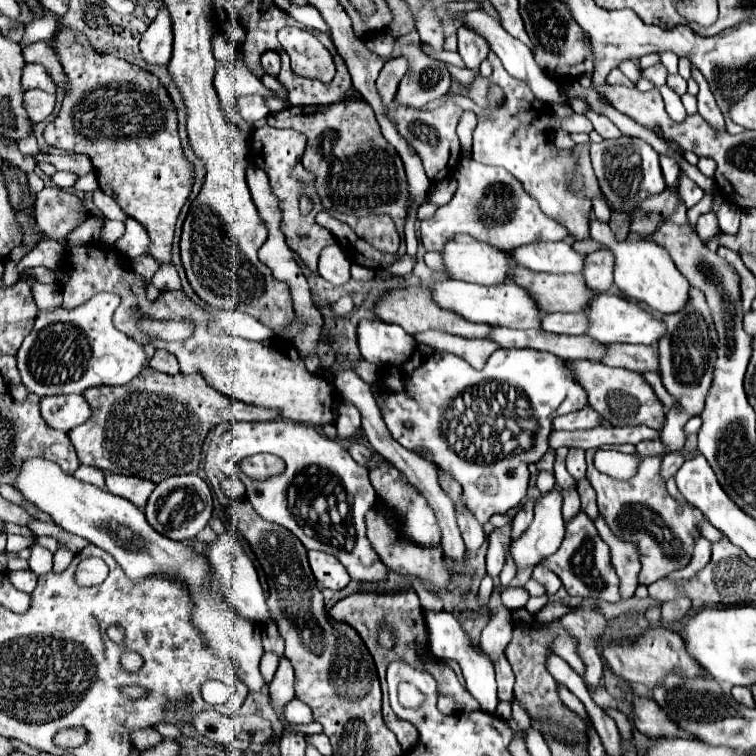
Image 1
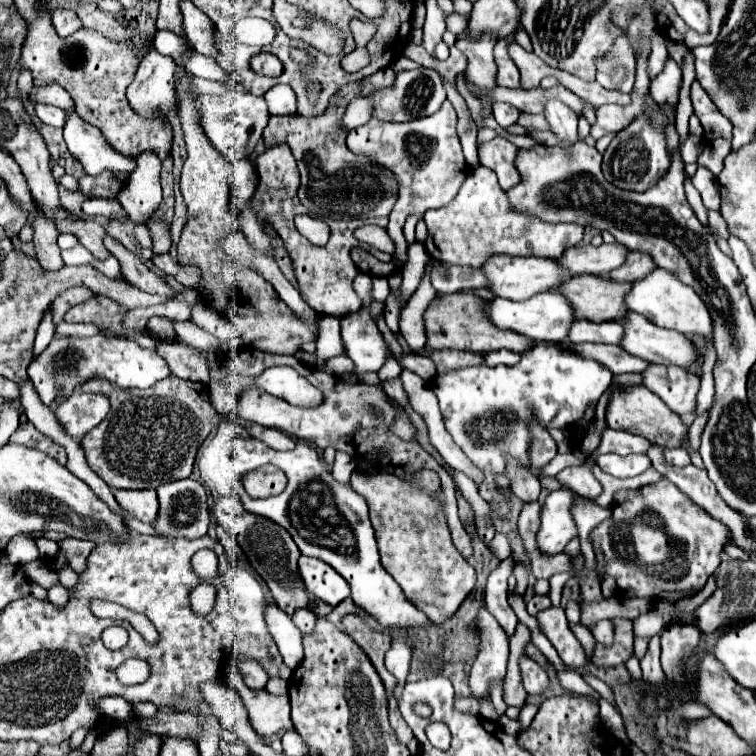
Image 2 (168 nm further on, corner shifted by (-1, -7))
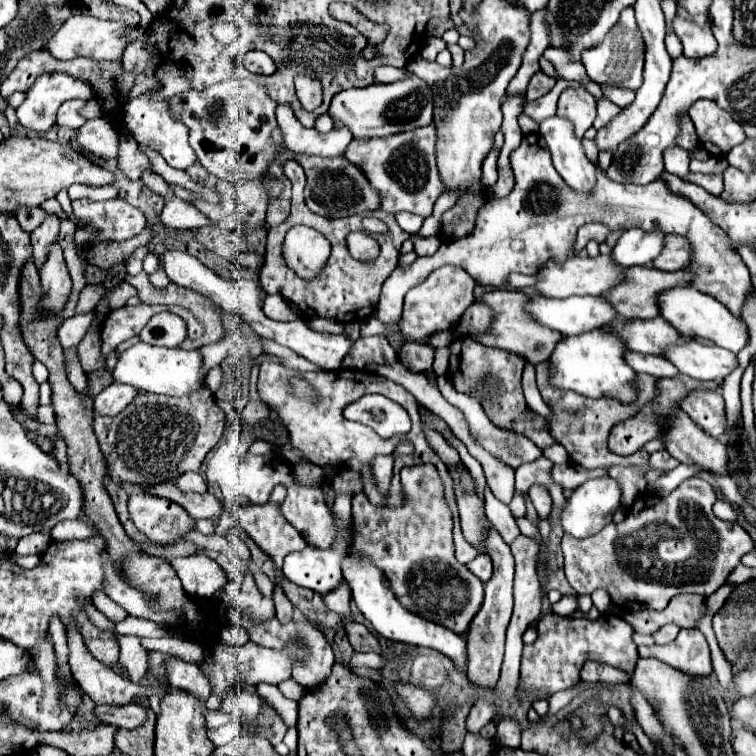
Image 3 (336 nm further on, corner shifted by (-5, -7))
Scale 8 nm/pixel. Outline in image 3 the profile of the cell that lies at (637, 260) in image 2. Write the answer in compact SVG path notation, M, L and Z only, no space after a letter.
M670 234L666 238L666 248L664 252L654 260L654 268L662 268L666 272L670 270L684 270L690 264L690 242L684 236L674 236Z

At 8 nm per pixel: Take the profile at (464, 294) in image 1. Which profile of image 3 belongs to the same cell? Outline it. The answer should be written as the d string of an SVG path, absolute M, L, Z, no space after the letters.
M534 296L526 310L542 324L564 336L584 334L610 324L618 318L616 310L604 296L570 296L566 300L550 300Z

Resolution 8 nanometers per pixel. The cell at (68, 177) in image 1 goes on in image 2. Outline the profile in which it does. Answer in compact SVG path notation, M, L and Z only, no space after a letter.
M102 172L96 178L82 176L78 180L78 192L92 198L112 198L120 192L120 186L118 186L118 180L110 172Z

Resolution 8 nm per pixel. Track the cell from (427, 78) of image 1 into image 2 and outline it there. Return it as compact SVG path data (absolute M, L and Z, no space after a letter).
M416 68L416 70L406 70L406 72L396 74L394 86L370 94L370 98L374 100L376 118L386 120L386 122L408 122L408 120L424 118L438 112L442 102L446 100L446 88L442 84L442 78L434 70Z

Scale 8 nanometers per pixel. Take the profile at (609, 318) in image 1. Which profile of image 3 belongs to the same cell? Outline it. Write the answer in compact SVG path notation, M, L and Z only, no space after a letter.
M694 340L668 348L664 356L682 374L696 380L724 380L738 366L734 352L720 346L704 346Z

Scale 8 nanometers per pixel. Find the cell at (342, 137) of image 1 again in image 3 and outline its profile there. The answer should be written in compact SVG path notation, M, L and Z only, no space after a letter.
M280 128L274 130L274 140L276 144L280 146L280 154L278 158L272 162L272 166L268 168L268 174L274 174L278 178L284 180L284 192L282 196L268 208L266 212L266 224L268 228L274 226L274 224L280 224L284 220L284 216L278 216L278 208L288 208L290 206L290 180L286 180L284 172L282 172L282 164L286 160L296 160L304 172L306 172L306 188L304 188L304 198L306 198L306 206L314 212L314 214L320 214L320 216L326 216L326 218L342 218L342 216L352 216L352 214L364 214L368 210L378 210L380 208L380 198L378 194L372 190L370 182L366 180L366 176L354 166L350 164L344 156L338 156L338 158L320 158L320 156L302 156L302 154L294 154L290 152L286 146L284 146L284 140L282 140L282 132Z

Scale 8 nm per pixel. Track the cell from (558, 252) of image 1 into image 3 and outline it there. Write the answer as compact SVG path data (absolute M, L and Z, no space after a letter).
M640 228L624 230L616 242L612 256L622 266L650 266L666 246L664 232L642 232Z

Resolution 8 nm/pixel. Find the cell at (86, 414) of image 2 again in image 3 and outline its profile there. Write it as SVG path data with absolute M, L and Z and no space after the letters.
M112 382L108 388L104 388L96 400L94 400L94 412L102 416L116 416L122 412L134 398L138 396L138 388L128 384Z

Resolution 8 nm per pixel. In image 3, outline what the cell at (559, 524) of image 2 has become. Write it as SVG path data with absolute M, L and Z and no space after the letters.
M602 476L602 478L584 482L580 488L572 492L572 496L568 498L566 510L560 514L564 532L572 534L574 538L588 538L588 536L598 534L608 522L612 522L614 512L620 508L620 500L622 500L622 488L614 478Z

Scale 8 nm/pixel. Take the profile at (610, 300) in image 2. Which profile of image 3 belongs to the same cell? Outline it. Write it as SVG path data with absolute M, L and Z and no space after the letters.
M632 266L626 268L626 280L612 290L608 290L604 296L610 300L610 304L616 308L616 312L626 318L656 318L658 316L658 292L666 288L676 288L682 284L690 284L694 274L690 270L678 270L678 272L664 272L658 268L648 268L648 266Z

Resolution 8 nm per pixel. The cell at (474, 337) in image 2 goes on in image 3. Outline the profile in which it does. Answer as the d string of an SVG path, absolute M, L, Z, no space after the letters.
M500 288L500 290L488 292L480 302L486 302L488 306L492 306L494 324L488 334L474 336L474 338L486 346L506 348L508 352L516 352L516 354L524 356L532 364L540 364L550 358L550 352L554 352L554 344L558 344L558 340L562 340L562 334L554 332L552 328L542 328L542 324L538 324L538 320L534 320L532 316L526 316L526 310L522 308L522 304L526 304L526 300L528 300L528 296L520 290Z

